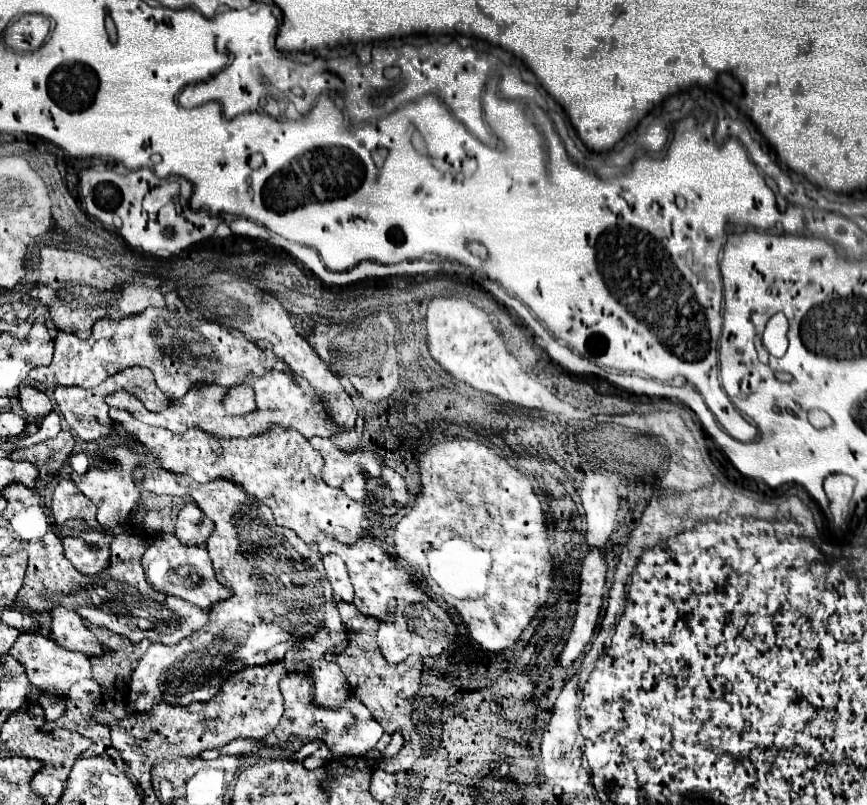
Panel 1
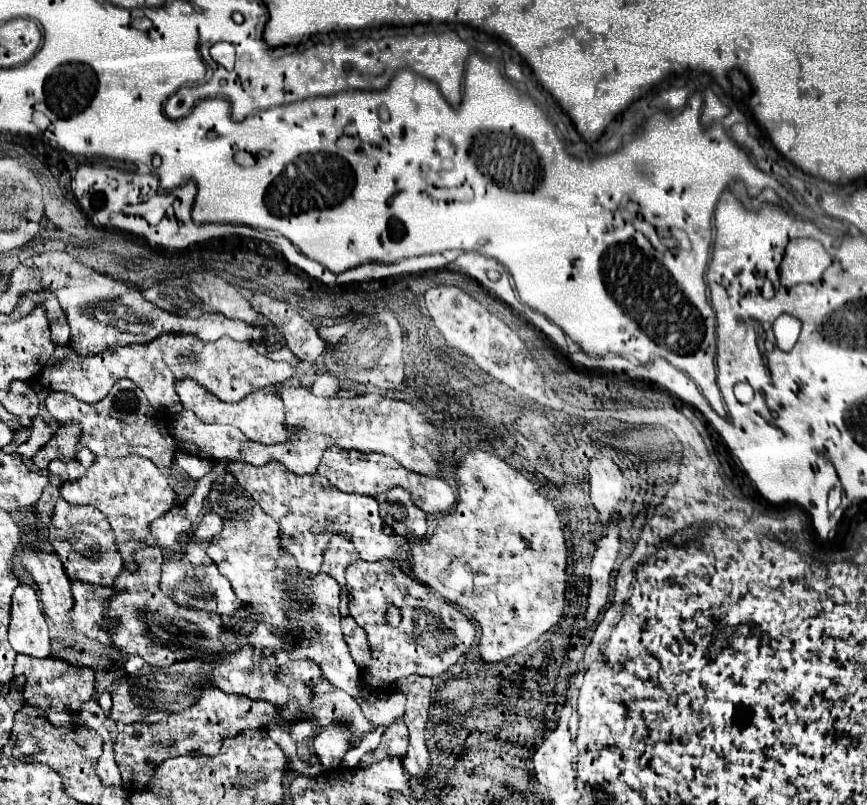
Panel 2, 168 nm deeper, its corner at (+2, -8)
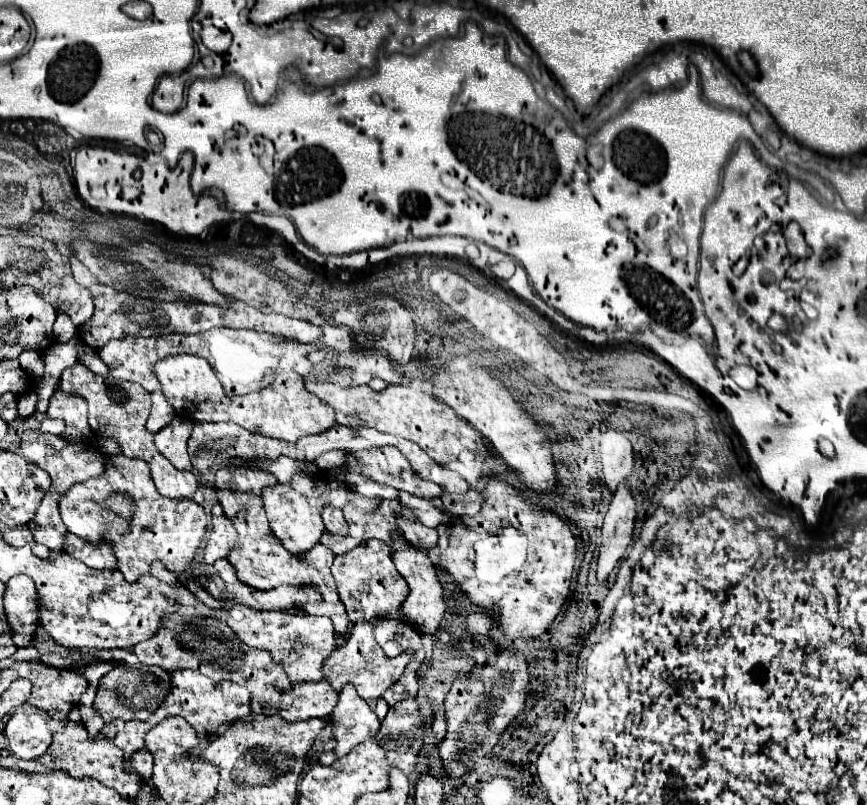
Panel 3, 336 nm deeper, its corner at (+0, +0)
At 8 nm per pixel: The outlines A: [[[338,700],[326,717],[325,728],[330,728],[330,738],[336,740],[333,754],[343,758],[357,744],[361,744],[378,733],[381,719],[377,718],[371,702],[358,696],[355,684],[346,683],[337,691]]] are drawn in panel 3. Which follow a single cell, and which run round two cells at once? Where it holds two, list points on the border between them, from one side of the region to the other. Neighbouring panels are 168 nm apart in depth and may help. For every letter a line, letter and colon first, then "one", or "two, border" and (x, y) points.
A: one

